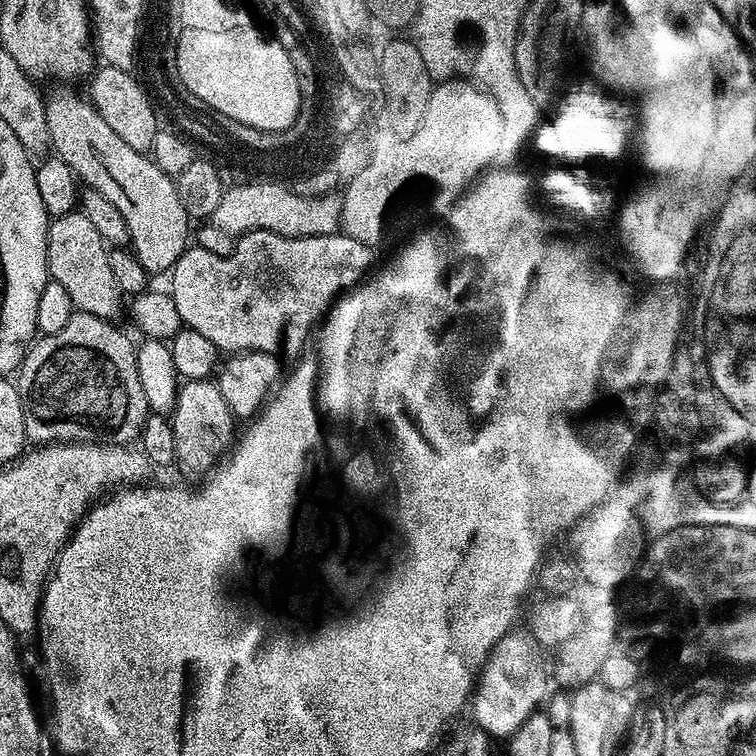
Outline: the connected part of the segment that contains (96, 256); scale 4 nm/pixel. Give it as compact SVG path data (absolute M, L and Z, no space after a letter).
M77 210L55 217L48 225L46 258L51 280L61 284L70 293L70 302L75 311L116 322L123 312L125 315L126 297L118 282L114 282L109 251L109 245L102 238L102 234L98 234L98 229L90 223L90 218L84 216L83 211Z

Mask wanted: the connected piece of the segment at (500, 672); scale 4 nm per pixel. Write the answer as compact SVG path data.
M528 630L520 631L507 632L494 645L470 697L475 727L493 738L513 736L518 726L522 726L522 722L526 722L526 718L530 718L530 714L534 714L550 696L550 672L544 669L545 653Z

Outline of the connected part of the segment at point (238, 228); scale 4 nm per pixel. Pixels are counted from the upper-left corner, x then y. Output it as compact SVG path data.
M261 182L258 186L226 188L222 194L222 202L218 202L218 210L214 210L210 220L217 228L235 238L254 230L270 230L274 234L290 238L310 238L337 235L341 231L341 214L342 199L339 195L307 196L299 200L299 197L289 195L283 184Z

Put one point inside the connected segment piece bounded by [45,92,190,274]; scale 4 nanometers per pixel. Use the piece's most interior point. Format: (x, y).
(157, 223)

